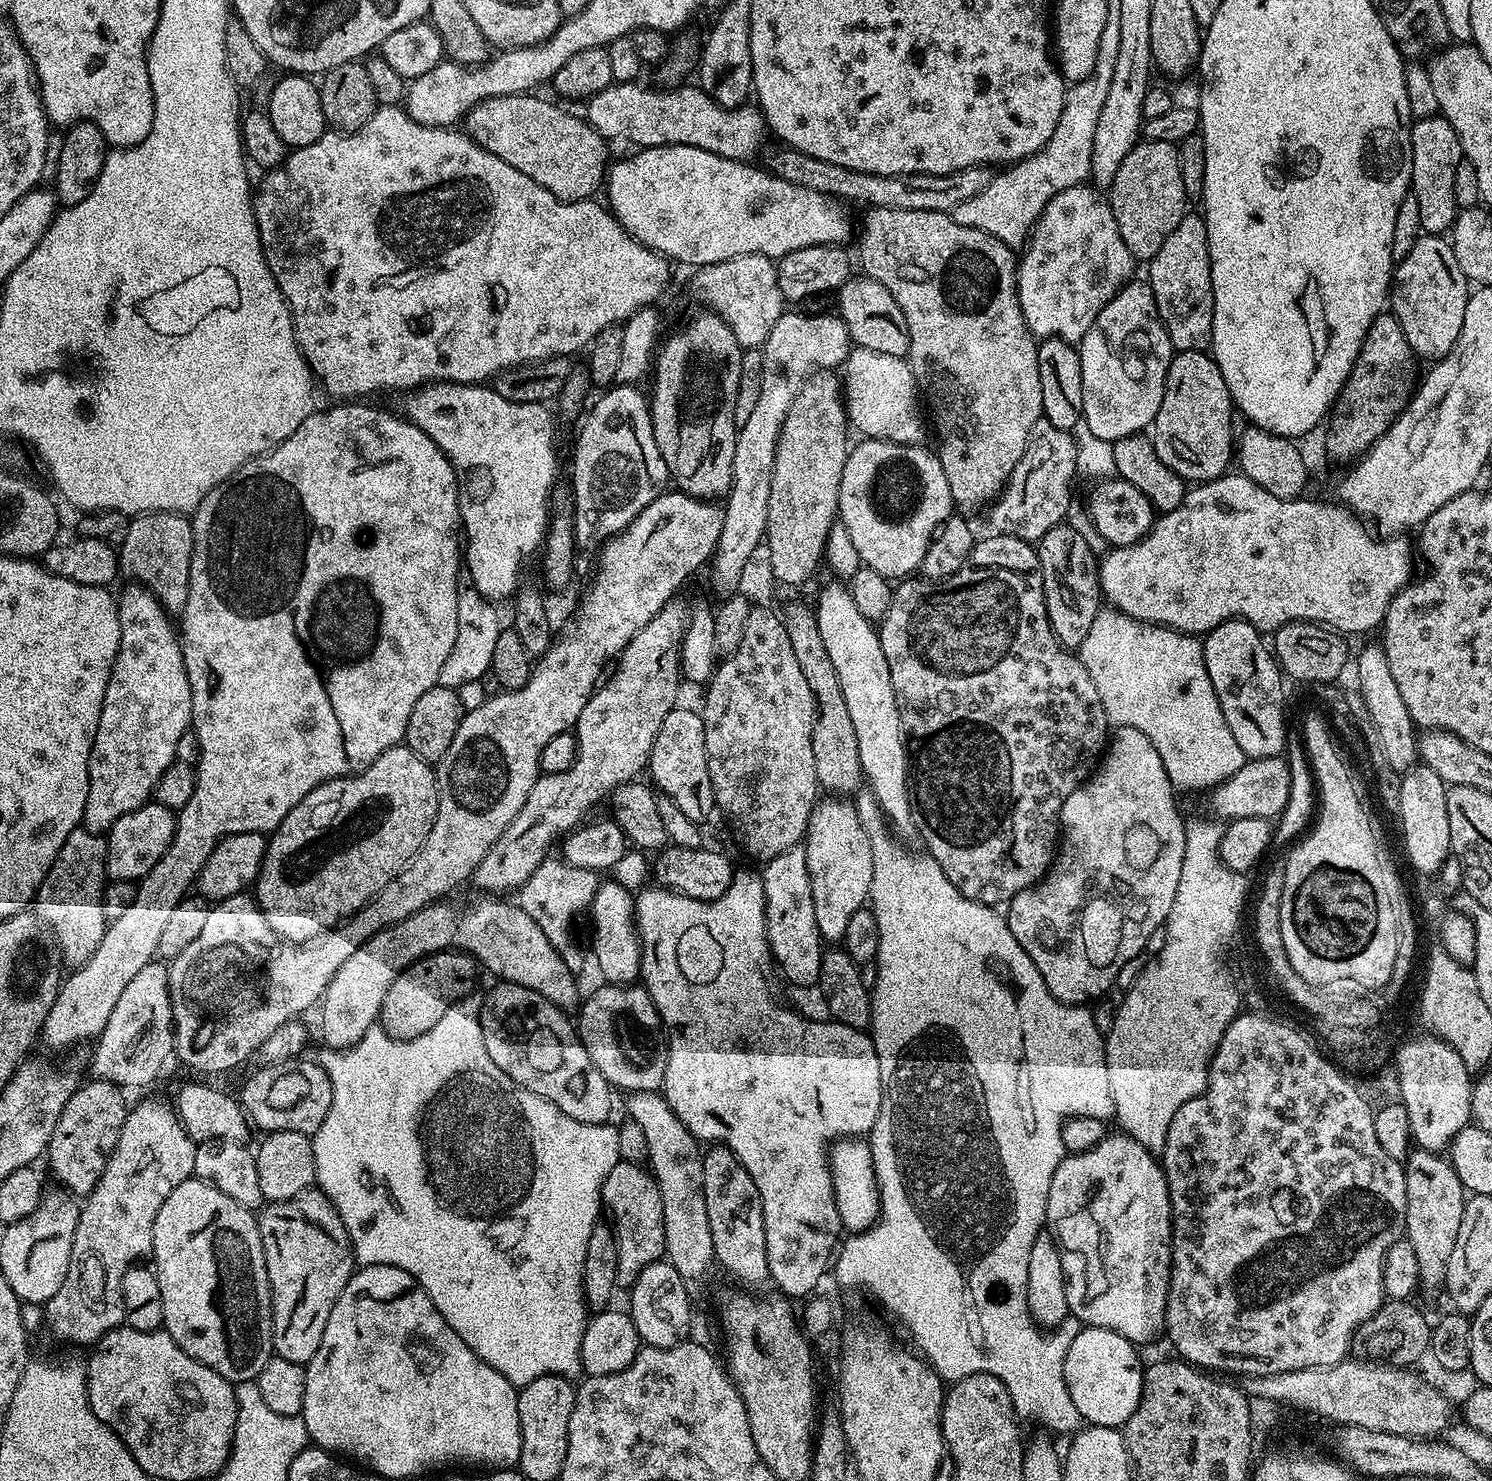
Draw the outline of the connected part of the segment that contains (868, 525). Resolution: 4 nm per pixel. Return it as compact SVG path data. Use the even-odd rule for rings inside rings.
M861 439L861 444L853 443L850 451L844 458L844 465L840 474L840 485L838 486L838 504L836 510L838 513L838 523L846 528L846 534L850 536L850 542L854 544L854 550L858 550L858 558L863 567L870 570L878 570L888 581L896 582L901 578L908 578L917 571L918 565L924 559L929 544L932 543L934 533L943 525L949 516L953 515L954 505L950 486L946 482L946 474L942 474L940 459L937 458L935 451L924 449L920 444L899 444L894 441Z

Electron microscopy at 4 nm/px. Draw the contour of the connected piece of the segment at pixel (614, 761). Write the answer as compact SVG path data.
M676 598L669 600L657 616L650 618L650 622L646 622L646 626L642 626L642 630L638 630L638 634L630 638L630 642L615 661L616 673L608 681L605 679L593 691L586 706L582 706L582 714L578 714L578 722L574 729L576 757L570 770L562 774L543 773L536 779L534 786L530 786L522 810L514 814L514 822L510 822L510 826L502 830L498 840L486 850L485 856L475 868L474 881L476 880L481 893L508 894L504 892L510 891L511 888L511 892L519 890L530 878L530 874L538 869L539 864L549 855L548 847L556 839L557 843L561 837L573 831L587 817L584 815L591 810L592 804L598 803L603 796L605 799L619 784L637 779L641 775L639 772L649 767L654 749L660 740L660 727L666 714L670 714L673 708L677 707L676 695L679 694L680 682L682 683L680 644L687 630L690 612L678 601Z

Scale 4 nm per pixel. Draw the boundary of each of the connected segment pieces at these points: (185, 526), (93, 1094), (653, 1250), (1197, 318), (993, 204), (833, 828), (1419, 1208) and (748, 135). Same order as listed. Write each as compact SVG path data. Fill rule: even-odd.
M141 512L129 519L126 538L118 546L119 575L133 585L147 588L168 614L184 608L192 555L192 522L178 512Z
M89 1079L89 1084L81 1083L72 1097L66 1102L58 1122L54 1126L54 1134L48 1143L46 1161L52 1176L57 1180L61 1189L67 1190L73 1197L83 1198L92 1191L92 1187L99 1180L99 1171L104 1167L104 1161L116 1148L118 1134L122 1130L124 1120L128 1116L129 1105L124 1104L125 1093L111 1084L108 1080Z
M620 1159L606 1174L600 1187L600 1203L603 1211L612 1215L610 1227L616 1233L618 1270L616 1286L620 1290L631 1289L638 1274L648 1264L655 1264L664 1256L664 1219L662 1198L658 1194L656 1180L647 1167Z
M1186 214L1158 246L1158 254L1147 261L1146 283L1152 287L1160 321L1168 331L1173 349L1195 352L1207 349L1212 338L1212 279L1210 254L1203 215Z
M1096 79L1075 81L1065 91L1058 124L1039 151L1005 167L993 175L985 190L952 208L950 214L959 225L990 233L1011 248L1021 247L1027 241L1033 222L1040 216L1046 202L1054 194L1083 183L1089 177L1094 128L1102 102L1105 101L1107 84L1105 79Z
M844 798L821 799L812 808L808 819L808 829L804 831L802 847L806 858L806 870L810 874L810 890L814 898L814 918L818 918L818 930L821 937L828 942L843 941L846 926L850 926L850 918L855 912L869 903L868 891L870 878L874 878L874 854L870 854L870 838L868 832L862 830L862 822L858 822L855 803Z
M1413 1147L1403 1165L1406 1178L1404 1236L1410 1246L1414 1246L1420 1288L1423 1291L1439 1293L1444 1287L1446 1262L1454 1250L1454 1238L1458 1238L1458 1226L1462 1223L1466 1191L1452 1165L1439 1152L1428 1152L1424 1148Z
M613 82L587 101L586 119L605 141L629 140L637 149L663 144L698 146L698 150L710 150L710 154L745 162L751 161L756 151L756 155L761 151L766 125L759 107L726 108L714 102L700 87L684 87L672 86L656 93L652 88L643 88L640 82Z

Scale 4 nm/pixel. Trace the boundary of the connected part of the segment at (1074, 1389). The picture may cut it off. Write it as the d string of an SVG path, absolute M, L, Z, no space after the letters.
M1081 1327L1078 1338L1070 1342L1064 1359L1064 1381L1066 1390L1070 1390L1070 1398L1078 1410L1081 1421L1097 1424L1107 1428L1119 1429L1130 1418L1138 1402L1144 1385L1145 1365L1140 1364L1137 1345L1131 1344L1122 1334L1105 1328Z

